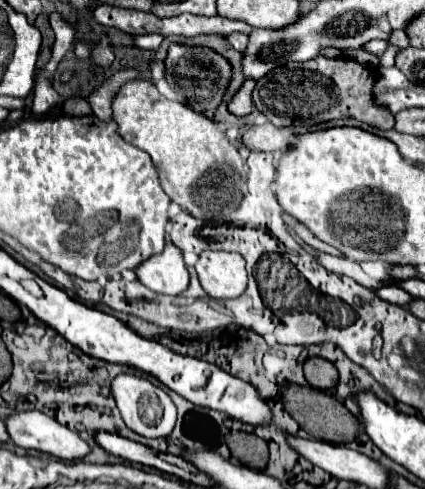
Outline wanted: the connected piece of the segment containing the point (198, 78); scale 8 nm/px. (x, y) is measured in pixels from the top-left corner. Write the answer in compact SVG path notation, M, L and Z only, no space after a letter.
M172 42L164 66L166 66L166 82L174 90L176 100L190 106L196 112L216 110L224 100L232 80L232 64L226 58L222 58L222 54L206 46L186 46Z

